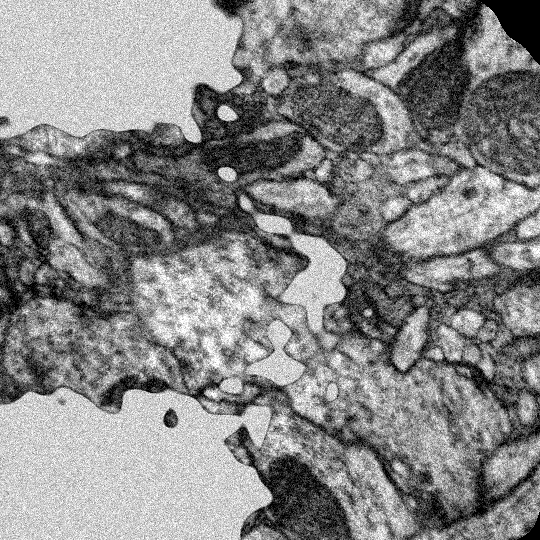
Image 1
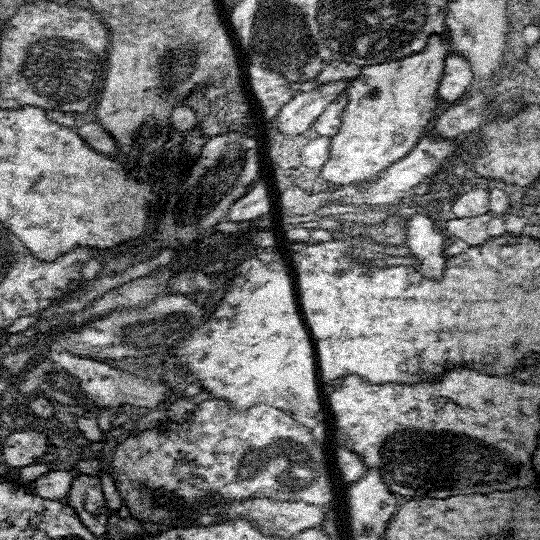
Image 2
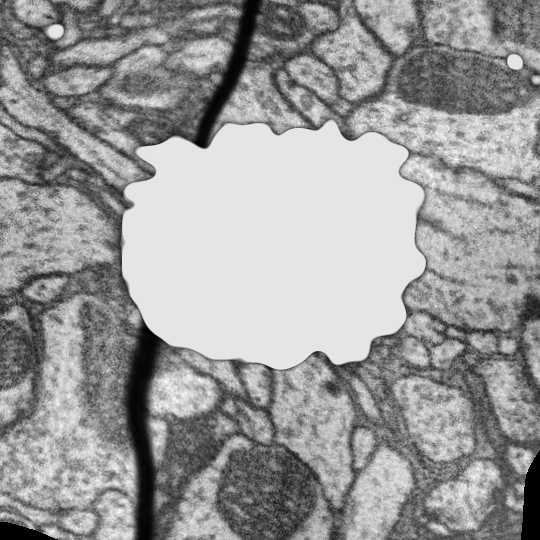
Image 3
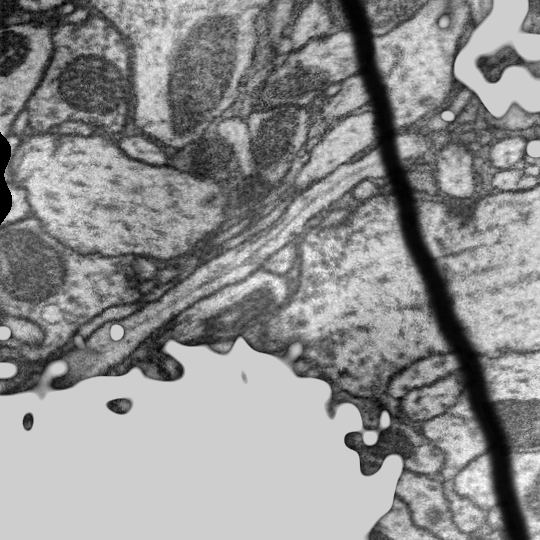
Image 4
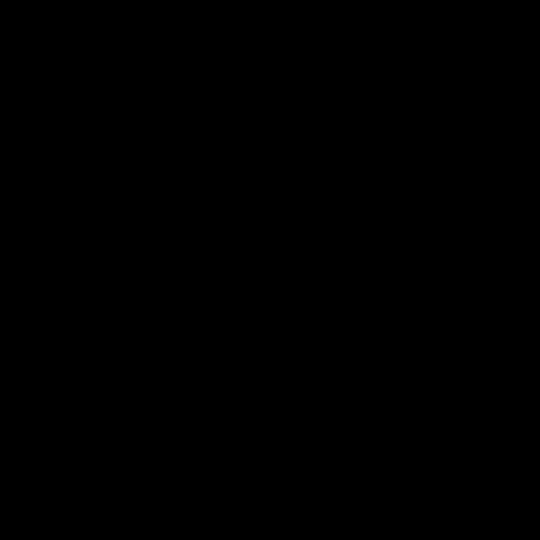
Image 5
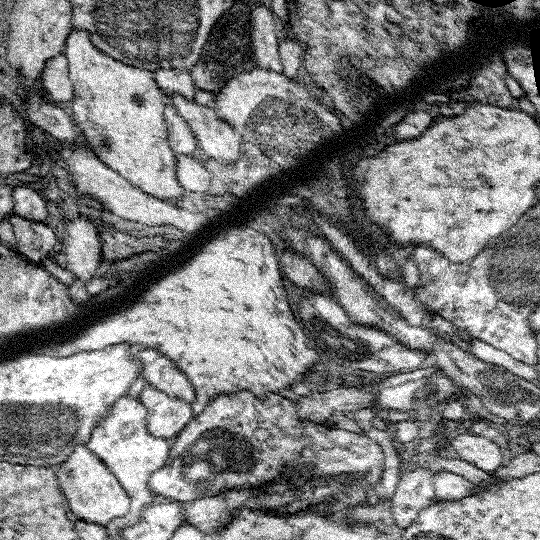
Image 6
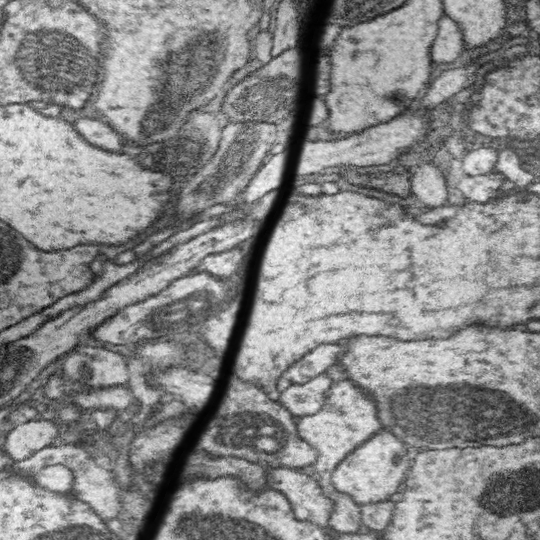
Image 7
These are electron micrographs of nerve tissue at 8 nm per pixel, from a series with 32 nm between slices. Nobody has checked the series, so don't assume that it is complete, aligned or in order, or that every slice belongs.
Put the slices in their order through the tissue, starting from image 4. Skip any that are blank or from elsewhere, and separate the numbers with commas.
4, 3, 7, 6, 2, 1

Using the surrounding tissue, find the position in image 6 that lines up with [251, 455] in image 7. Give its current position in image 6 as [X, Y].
[213, 486]

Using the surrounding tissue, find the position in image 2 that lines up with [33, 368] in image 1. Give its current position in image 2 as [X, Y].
[160, 502]

